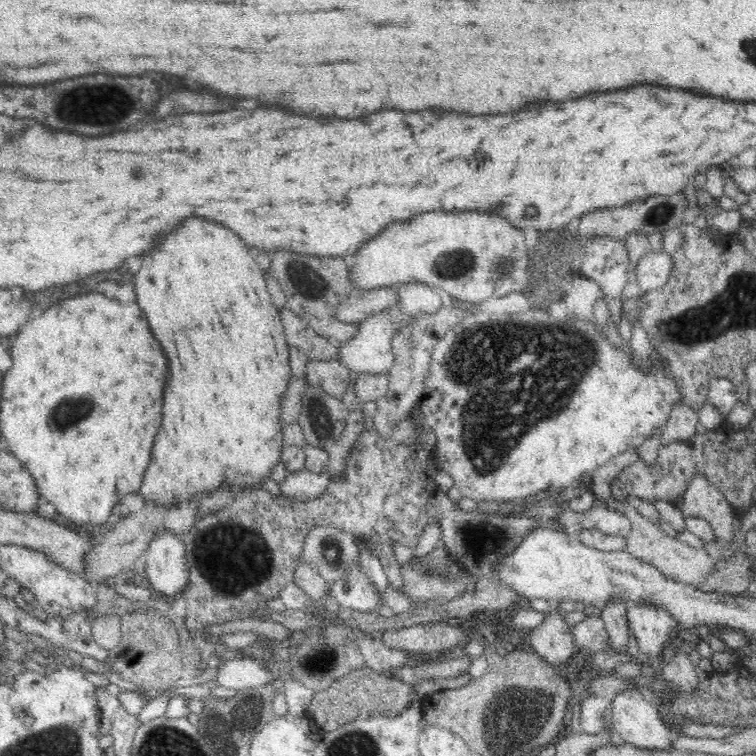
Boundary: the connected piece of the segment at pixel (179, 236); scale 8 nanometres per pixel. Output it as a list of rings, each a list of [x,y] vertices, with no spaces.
[[[188,218],[188,220],[184,220],[184,224],[180,224],[180,228],[176,228],[174,232],[166,234],[160,240],[156,250],[144,254],[142,268],[134,276],[138,306],[146,314],[146,318],[150,322],[150,328],[152,328],[152,334],[156,336],[156,340],[164,348],[164,352],[168,354],[166,356],[168,358],[168,384],[172,384],[172,386],[168,386],[164,390],[162,426],[160,426],[160,434],[156,436],[156,442],[154,442],[154,448],[152,448],[152,460],[150,460],[150,466],[148,466],[148,470],[152,470],[152,472],[150,474],[146,472],[144,482],[140,486],[140,492],[146,496],[146,502],[150,502],[150,504],[158,502],[158,504],[154,505],[168,506],[170,502],[172,502],[170,505],[186,503],[194,494],[210,492],[210,490],[214,490],[214,488],[218,488],[222,484],[231,484],[231,488],[236,494],[240,490],[250,490],[252,487],[260,485],[260,478],[270,477],[270,469],[277,464],[278,460],[281,460],[283,434],[281,433],[280,403],[293,376],[289,364],[290,351],[288,350],[284,325],[282,325],[281,312],[270,301],[270,294],[264,286],[264,276],[262,276],[262,280],[260,280],[260,276],[262,274],[256,268],[256,262],[254,262],[254,258],[250,254],[250,248],[244,244],[244,240],[240,240],[228,228],[224,228],[224,226],[216,224],[216,222],[204,220],[204,218]]]

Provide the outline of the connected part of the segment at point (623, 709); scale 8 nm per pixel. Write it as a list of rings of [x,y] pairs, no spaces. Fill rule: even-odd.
[[[626,689],[610,703],[609,724],[626,743],[641,749],[660,750],[672,746],[675,736],[663,722],[658,705],[644,698],[638,689]]]

